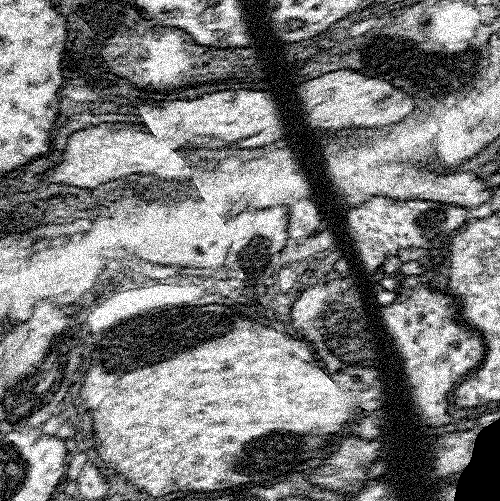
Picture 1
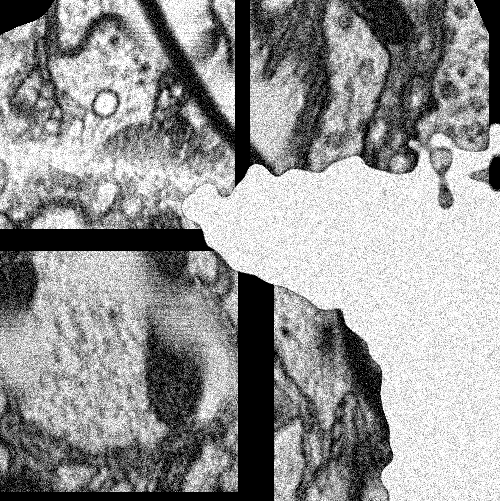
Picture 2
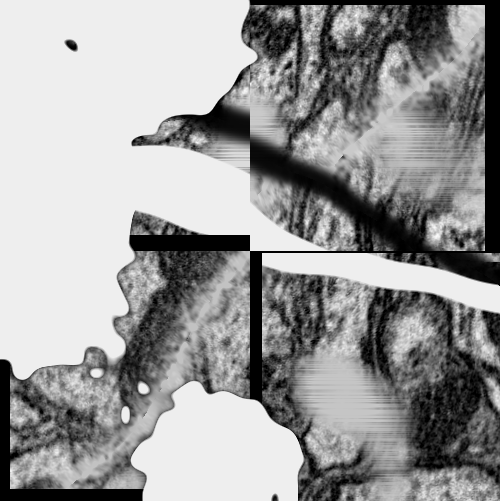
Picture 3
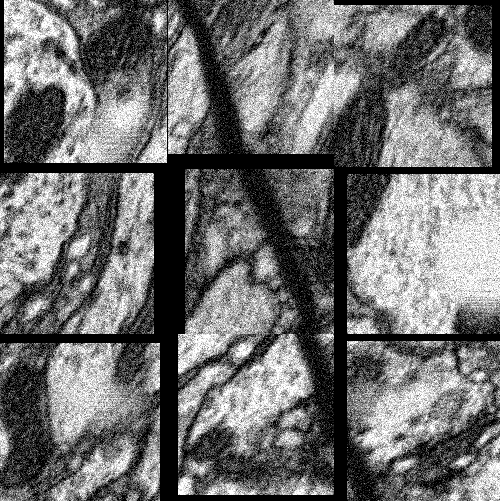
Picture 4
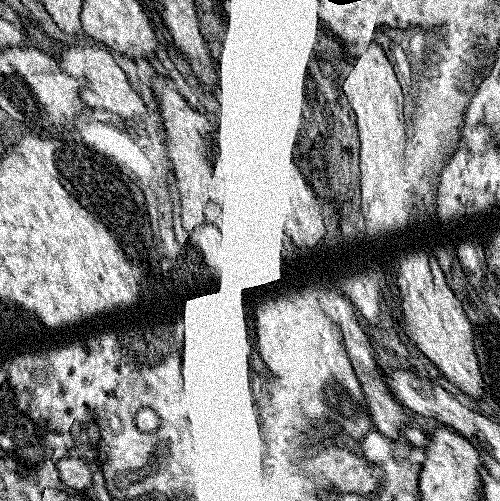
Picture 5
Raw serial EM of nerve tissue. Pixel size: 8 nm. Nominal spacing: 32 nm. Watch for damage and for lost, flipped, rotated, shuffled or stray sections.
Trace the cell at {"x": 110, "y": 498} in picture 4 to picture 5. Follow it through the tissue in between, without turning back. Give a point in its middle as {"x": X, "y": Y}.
{"x": 453, "y": 462}

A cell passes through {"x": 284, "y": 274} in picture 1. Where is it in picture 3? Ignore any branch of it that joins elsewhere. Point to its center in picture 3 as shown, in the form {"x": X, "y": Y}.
{"x": 198, "y": 138}

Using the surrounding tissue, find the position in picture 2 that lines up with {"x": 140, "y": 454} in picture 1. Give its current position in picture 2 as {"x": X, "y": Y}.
{"x": 72, "y": 415}

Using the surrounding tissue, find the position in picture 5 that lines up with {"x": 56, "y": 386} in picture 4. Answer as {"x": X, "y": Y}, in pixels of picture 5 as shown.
{"x": 462, "y": 336}

